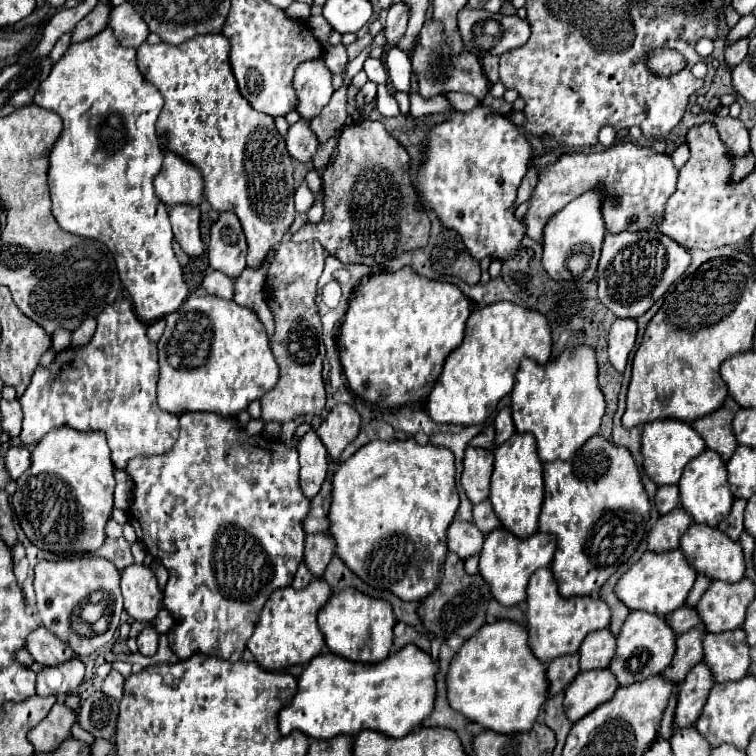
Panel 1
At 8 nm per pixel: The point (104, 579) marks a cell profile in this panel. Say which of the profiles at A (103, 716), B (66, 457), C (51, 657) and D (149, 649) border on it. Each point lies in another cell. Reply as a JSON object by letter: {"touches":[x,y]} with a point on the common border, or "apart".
{"A":"apart","B":{"touches":[77,555]},"C":{"touches":[58,638]},"D":"apart"}

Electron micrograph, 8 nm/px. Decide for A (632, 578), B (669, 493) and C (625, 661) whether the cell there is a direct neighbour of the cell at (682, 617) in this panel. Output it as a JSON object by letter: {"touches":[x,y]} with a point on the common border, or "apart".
{"A":{"touches":[675,610]},"B":"apart","C":{"touches":[670,626]}}

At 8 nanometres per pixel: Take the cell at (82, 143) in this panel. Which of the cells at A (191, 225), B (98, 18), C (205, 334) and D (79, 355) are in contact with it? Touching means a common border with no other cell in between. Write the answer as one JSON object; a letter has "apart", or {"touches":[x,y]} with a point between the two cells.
{"A":{"touches":[170,224]},"B":{"touches":[90,38]},"C":{"touches":[178,308]},"D":{"touches":[135,311]}}

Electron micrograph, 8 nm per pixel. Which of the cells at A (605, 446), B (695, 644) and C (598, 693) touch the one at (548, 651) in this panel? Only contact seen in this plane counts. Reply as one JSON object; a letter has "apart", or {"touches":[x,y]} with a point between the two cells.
{"A":{"touches":[558,590]},"B":"apart","C":"apart"}

